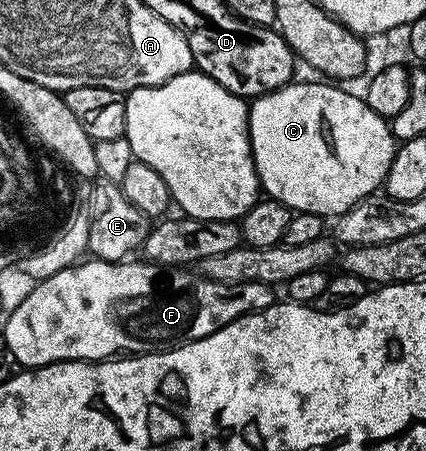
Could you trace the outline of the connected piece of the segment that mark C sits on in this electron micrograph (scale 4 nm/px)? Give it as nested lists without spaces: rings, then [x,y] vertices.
[[[294,80],[289,83],[288,86],[281,86],[277,90],[272,90],[269,94],[262,94],[259,98],[252,99],[251,105],[249,106],[249,139],[251,140],[251,152],[253,153],[253,163],[255,164],[255,172],[257,173],[257,178],[261,182],[261,190],[264,191],[268,197],[273,198],[276,202],[282,202],[284,206],[288,208],[288,210],[294,211],[299,214],[320,214],[322,216],[336,216],[338,214],[342,214],[343,212],[347,212],[355,205],[357,202],[362,202],[365,198],[369,197],[370,194],[376,194],[378,191],[382,189],[385,185],[385,177],[387,176],[387,172],[391,168],[391,160],[395,156],[395,152],[398,148],[398,141],[393,136],[393,132],[390,126],[390,123],[386,121],[386,119],[381,118],[375,112],[371,112],[371,108],[367,103],[365,103],[364,97],[358,96],[357,98],[353,94],[348,94],[348,89],[342,88],[337,84],[330,84],[325,80],[317,80],[321,82],[300,82],[300,80]]]

